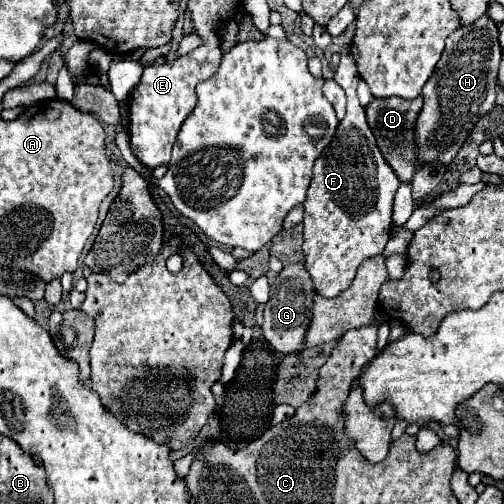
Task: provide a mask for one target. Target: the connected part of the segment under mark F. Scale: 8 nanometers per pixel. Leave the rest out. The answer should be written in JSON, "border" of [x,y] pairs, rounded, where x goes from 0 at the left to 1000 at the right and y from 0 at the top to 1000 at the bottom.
{"border":[[[685,85],[677,93],[673,109],[677,109],[677,121],[673,121],[673,133],[669,133],[661,157],[688,185],[688,228],[673,244],[657,288],[625,319],[621,355],[617,355],[617,367],[609,375],[609,395],[601,403],[601,411],[605,411],[605,431],[601,431],[605,530],[621,550],[625,573],[633,573],[633,581],[641,589],[669,589],[677,577],[685,577],[696,565],[712,526],[724,514],[760,502],[760,494],[772,478],[772,466],[776,466],[776,450],[780,450],[780,431],[776,431],[780,391],[784,391],[784,379],[792,371],[792,355],[788,355],[784,339],[768,327],[768,319],[760,315],[760,308],[756,308],[756,300],[744,284],[744,272],[740,272],[740,264],[736,264],[736,256],[724,240],[724,216],[716,212],[716,204],[708,196],[704,177],[708,177],[708,165],[712,165],[712,149],[708,149],[704,117],[692,105],[692,85]]]}

